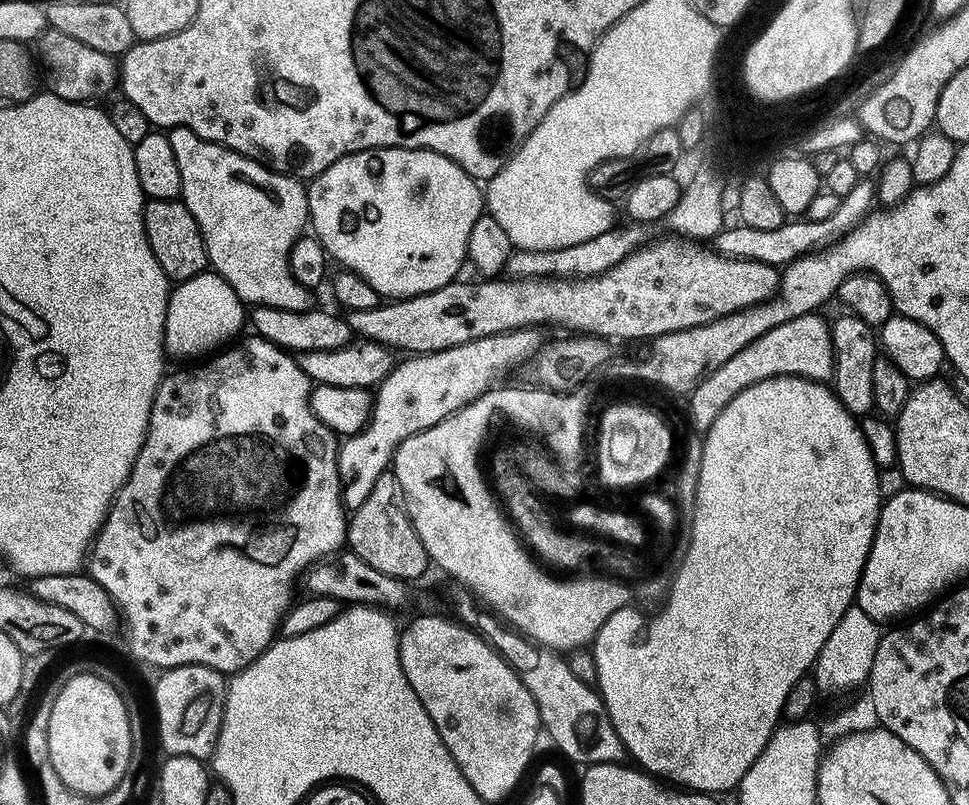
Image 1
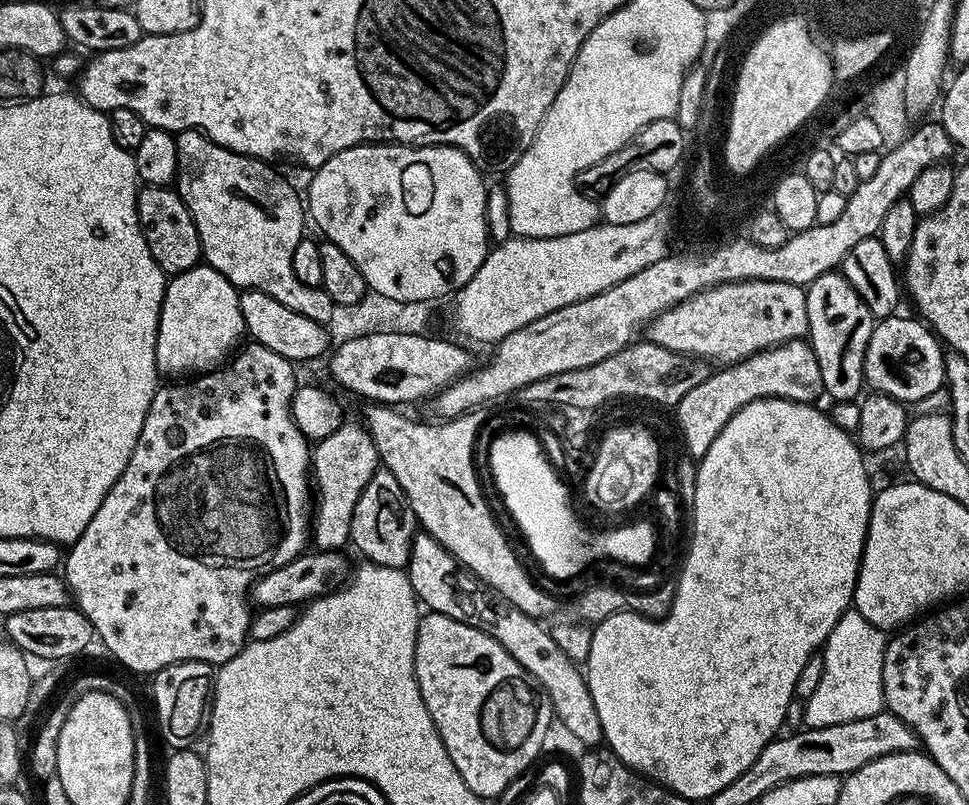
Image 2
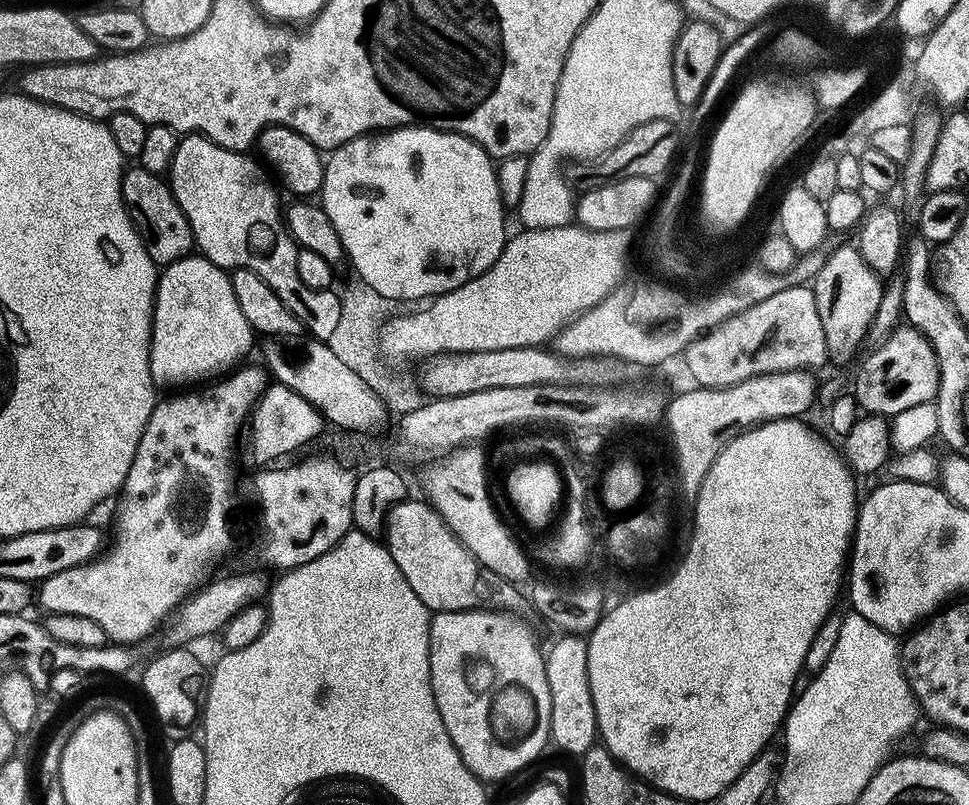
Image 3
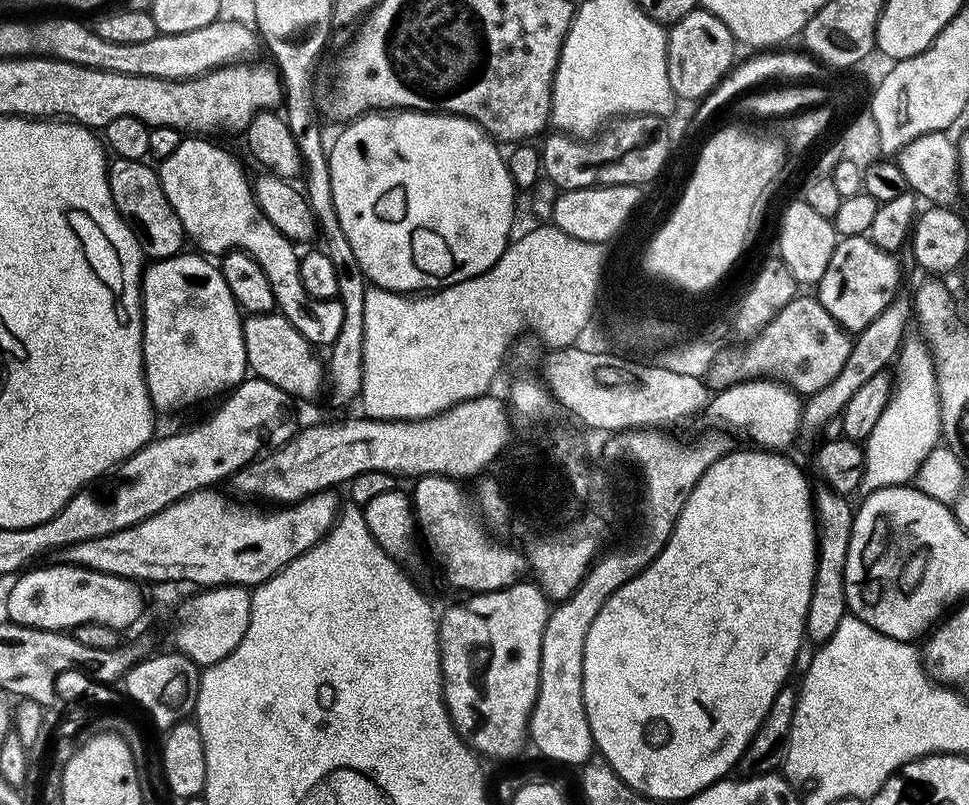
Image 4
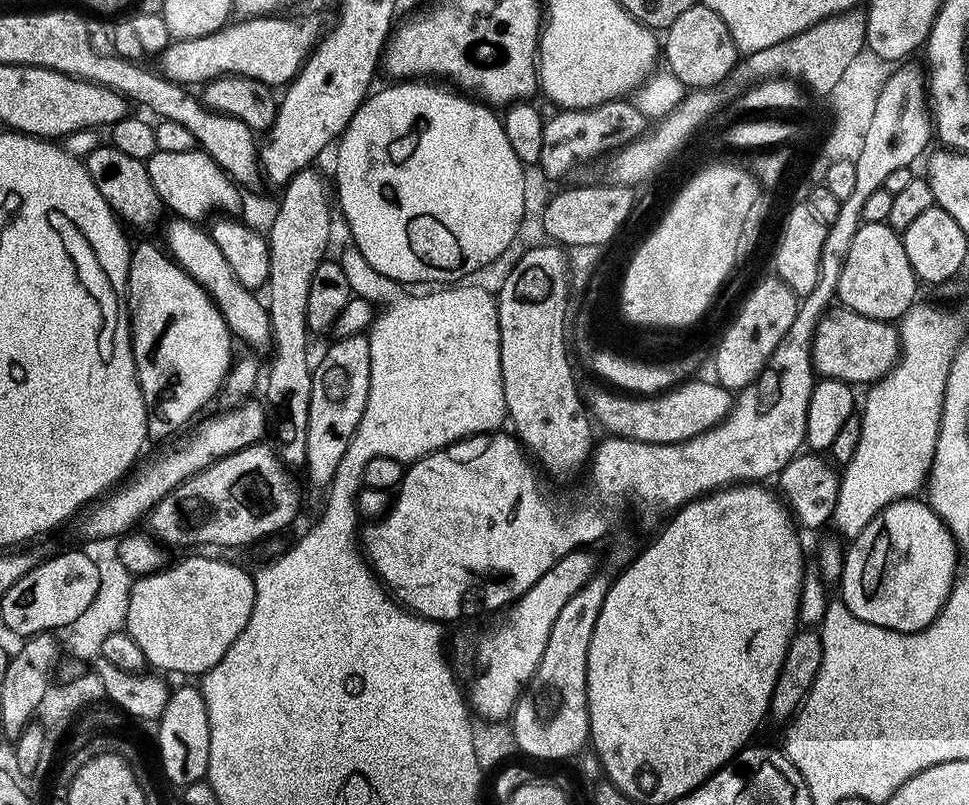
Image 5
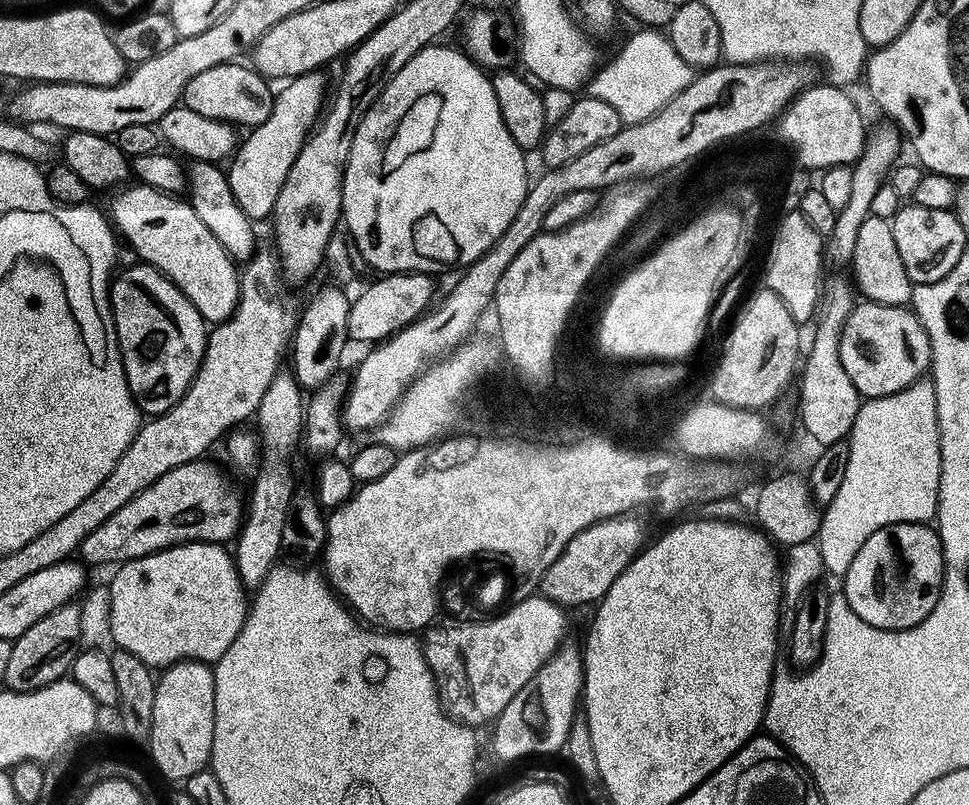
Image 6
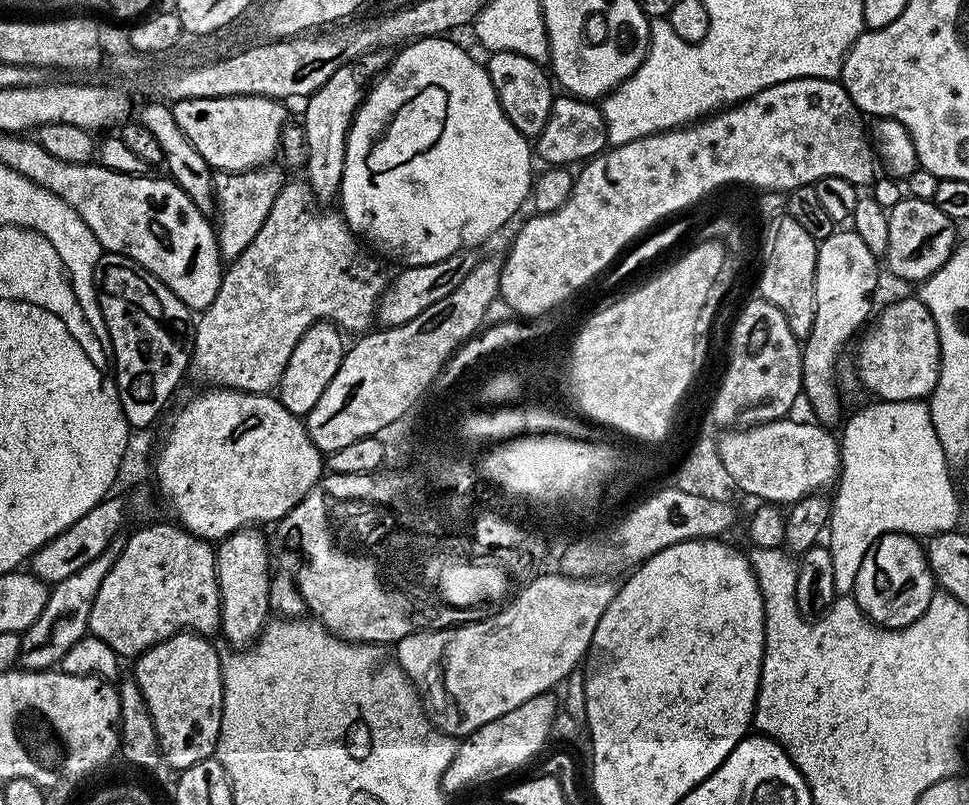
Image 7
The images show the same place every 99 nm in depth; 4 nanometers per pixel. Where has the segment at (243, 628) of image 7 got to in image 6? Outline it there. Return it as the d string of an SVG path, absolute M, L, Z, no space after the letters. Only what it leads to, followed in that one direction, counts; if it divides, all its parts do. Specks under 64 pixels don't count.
M281 370L266 386L262 402L256 408L255 431L258 433L258 467L256 485L252 488L252 498L247 501L246 515L240 525L240 533L234 541L234 559L240 581L245 589L255 590L266 578L270 569L276 567L284 548L283 527L288 518L296 488L296 476L292 473L292 459L296 447L301 447L305 430L306 400L300 384L291 371Z

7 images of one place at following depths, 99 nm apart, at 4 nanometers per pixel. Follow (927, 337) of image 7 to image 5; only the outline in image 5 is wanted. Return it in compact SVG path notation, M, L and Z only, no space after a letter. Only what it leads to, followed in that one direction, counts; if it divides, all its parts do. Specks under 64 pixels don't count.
M833 306L825 312L818 322L816 333L812 339L812 366L821 377L830 380L843 380L853 386L871 386L881 380L900 359L900 333L895 323L887 320L866 318L854 310L843 306Z

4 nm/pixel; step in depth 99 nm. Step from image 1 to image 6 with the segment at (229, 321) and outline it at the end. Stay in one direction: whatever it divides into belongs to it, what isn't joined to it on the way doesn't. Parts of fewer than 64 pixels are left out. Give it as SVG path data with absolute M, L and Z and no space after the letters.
M136 262L133 268L126 269L119 276L120 273L111 281L110 299L112 321L116 327L128 389L132 392L136 407L145 417L161 416L184 397L185 390L196 377L200 360L204 357L204 347L208 345L209 329L198 310L186 298L186 294L182 294L182 290L178 290L178 286L171 284L156 268Z

